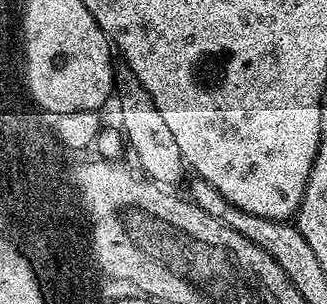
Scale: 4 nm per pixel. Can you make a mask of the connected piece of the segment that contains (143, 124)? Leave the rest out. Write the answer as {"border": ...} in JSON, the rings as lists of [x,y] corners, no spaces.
{"border":[[[126,63],[120,64],[115,71],[115,89],[117,90],[117,101],[119,97],[119,121],[122,132],[125,134],[126,144],[130,152],[141,161],[145,167],[148,178],[164,187],[175,187],[175,184],[182,179],[185,174],[185,162],[181,155],[181,147],[177,147],[177,139],[165,123],[165,118],[161,116],[161,111],[157,111],[157,103],[141,87],[141,79],[133,75],[133,71]]]}

